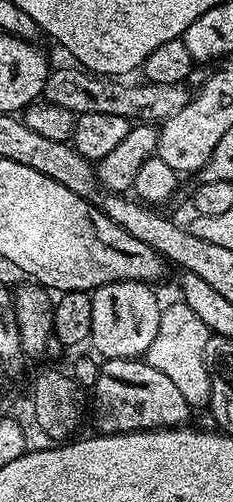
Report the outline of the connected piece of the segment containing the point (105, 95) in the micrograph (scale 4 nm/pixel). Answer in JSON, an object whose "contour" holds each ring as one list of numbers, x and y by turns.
{"contour":[[57,67,53,69,49,78,46,80,45,90,42,96,47,103,64,106,76,116,84,113,116,114,118,117,124,117,129,120,156,124,175,115,177,111,182,110,188,104,192,95,191,89,183,84,152,83,146,80,141,82,142,84,128,85,122,84,126,82,115,82,111,79,88,73,79,67,73,67,60,69]]}

